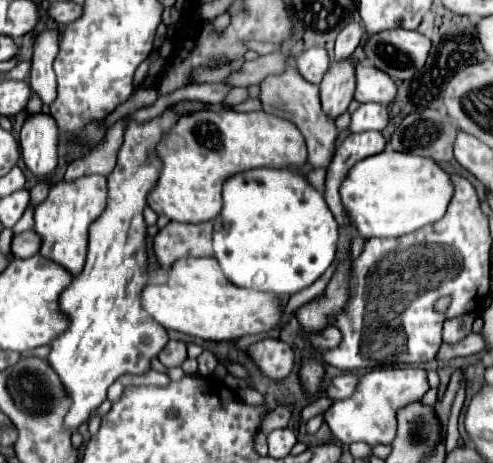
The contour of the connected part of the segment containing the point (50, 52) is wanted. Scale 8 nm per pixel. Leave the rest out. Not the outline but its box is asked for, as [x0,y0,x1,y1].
[31,30,59,104]

